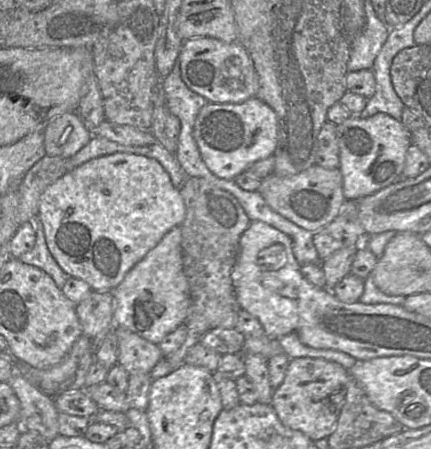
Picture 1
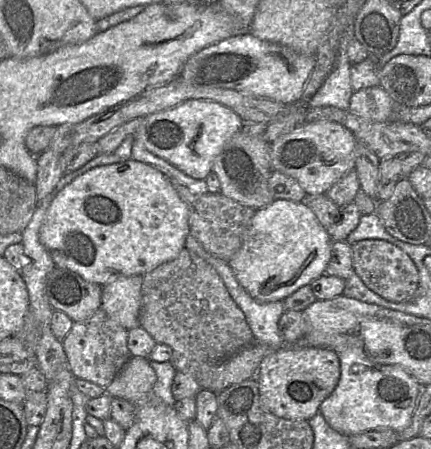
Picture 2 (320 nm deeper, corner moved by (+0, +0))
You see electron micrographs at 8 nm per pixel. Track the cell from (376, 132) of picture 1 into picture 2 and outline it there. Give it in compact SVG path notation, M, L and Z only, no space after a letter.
M304 122L270 144L272 170L295 179L308 196L325 194L347 172L355 169L356 144L354 133L340 123Z

